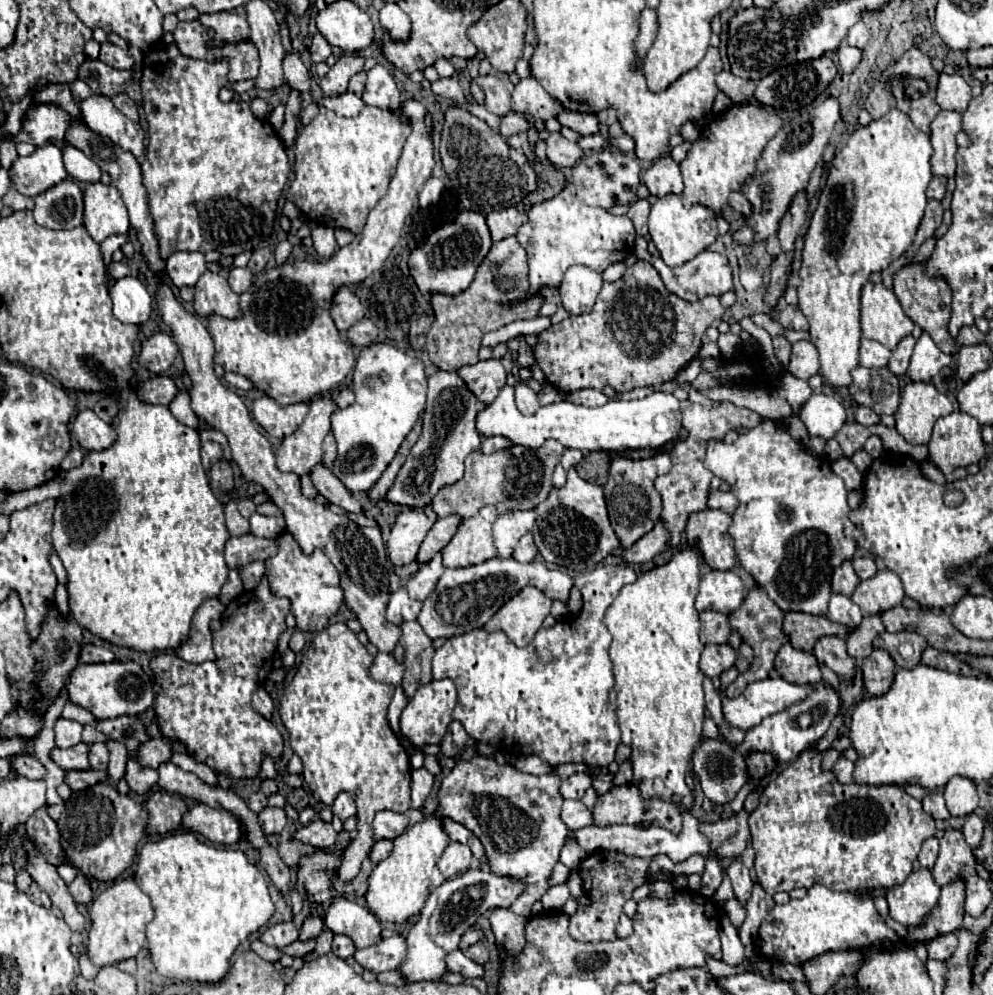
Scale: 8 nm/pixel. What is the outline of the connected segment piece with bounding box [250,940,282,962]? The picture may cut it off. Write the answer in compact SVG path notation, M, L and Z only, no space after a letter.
M252 940L252 950L262 958L262 960L268 960L268 962L276 962L282 958L282 950L280 948L274 948L274 946L266 946L262 944L260 940Z

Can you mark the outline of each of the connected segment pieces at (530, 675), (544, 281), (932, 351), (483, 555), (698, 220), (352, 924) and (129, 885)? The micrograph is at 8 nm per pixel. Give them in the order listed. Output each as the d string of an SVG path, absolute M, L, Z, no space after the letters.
M606 564L596 570L574 578L574 586L582 594L582 610L574 620L556 622L552 628L540 628L536 640L528 648L518 648L500 630L488 632L476 628L472 632L452 636L436 650L432 658L432 678L450 678L458 688L458 704L452 712L460 720L466 732L476 740L494 746L500 752L512 756L538 756L548 766L560 766L566 762L584 762L592 766L608 766L614 762L616 746L620 744L620 728L616 720L616 692L612 662L608 656L610 632L602 626L606 608L614 602L620 588L632 584L636 572L632 566Z
M568 184L558 196L534 204L526 212L526 222L516 232L516 240L528 254L530 288L526 296L534 296L544 286L558 288L572 264L584 264L596 272L604 272L608 264L626 260L634 252L636 230L628 216L614 216L578 202L574 186Z
M922 334L914 346L906 378L912 382L930 382L932 376L936 376L944 366L950 366L954 360L956 356L940 352L934 340L928 334Z
M484 506L476 516L462 520L452 540L442 548L446 568L462 568L494 558L492 524L498 518L494 506Z
M666 194L666 196L658 198L658 202L650 210L648 226L650 226L652 242L656 244L656 248L660 250L662 260L668 266L686 264L698 252L706 250L718 236L716 214L710 208L702 206L702 204L694 204L692 208L684 208L682 202L680 202L680 196L676 196L676 194Z
M336 898L326 906L324 924L334 934L350 936L356 948L368 948L382 940L382 926L378 918L368 908L346 898Z
M134 878L116 880L100 896L94 898L90 906L92 928L88 932L88 954L96 966L118 964L120 960L134 958L146 944L146 922L154 918L154 908L150 896L144 894Z

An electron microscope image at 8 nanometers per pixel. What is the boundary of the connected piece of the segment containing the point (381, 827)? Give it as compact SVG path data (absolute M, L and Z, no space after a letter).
M382 810L374 818L374 840L394 840L408 828L408 816Z

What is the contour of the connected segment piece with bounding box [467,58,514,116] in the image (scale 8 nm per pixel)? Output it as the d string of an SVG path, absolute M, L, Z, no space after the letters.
M476 58L469 59L467 62L467 69L472 79L478 82L478 86L484 90L486 94L486 108L498 116L508 114L510 108L510 94L514 84L504 78L504 76L496 76L496 74L486 74L481 76L477 69L479 69L479 60Z

